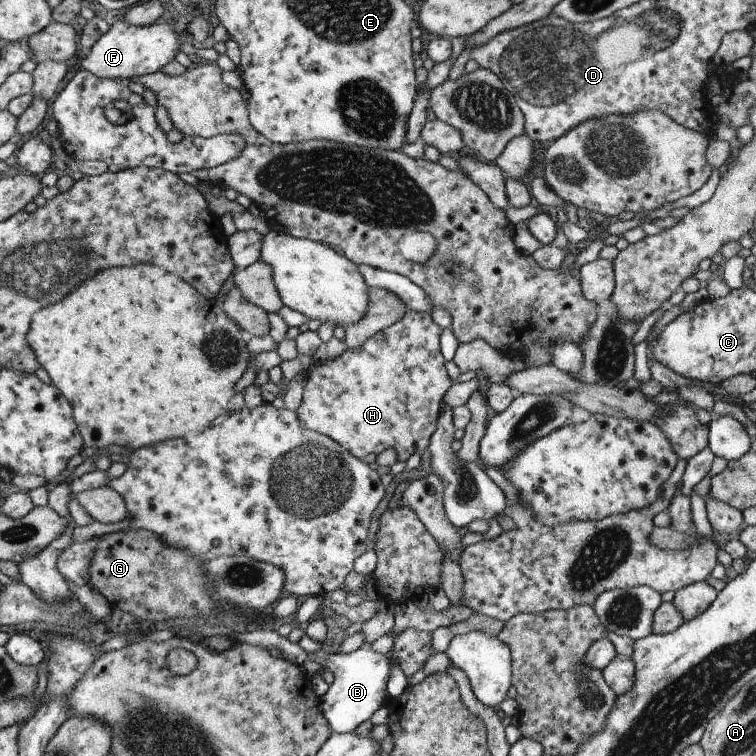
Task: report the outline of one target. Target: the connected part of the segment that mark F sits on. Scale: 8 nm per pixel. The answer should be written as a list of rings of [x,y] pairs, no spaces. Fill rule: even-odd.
[[[116,21],[105,34],[99,37],[99,40],[95,41],[89,52],[86,52],[85,55],[80,55],[78,68],[79,70],[91,72],[97,78],[113,79],[126,83],[129,78],[160,71],[165,64],[173,62],[175,54],[179,52],[179,44],[183,36],[185,40],[188,40],[184,32],[175,32],[172,26],[166,22],[153,22],[149,26],[133,26],[133,24],[127,24],[127,22]]]

